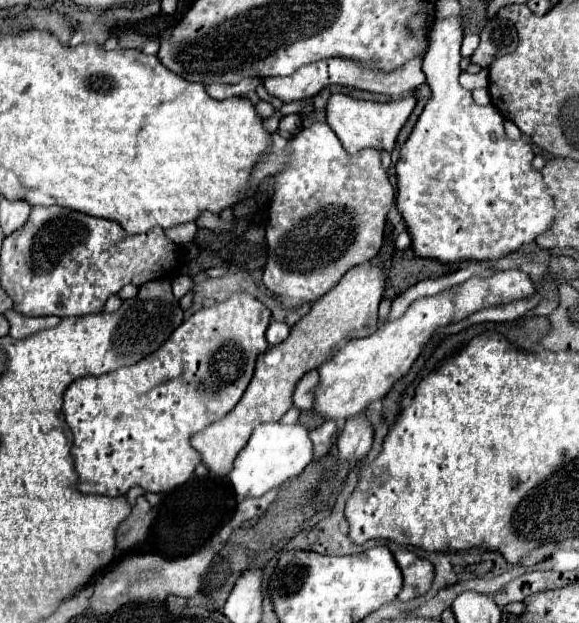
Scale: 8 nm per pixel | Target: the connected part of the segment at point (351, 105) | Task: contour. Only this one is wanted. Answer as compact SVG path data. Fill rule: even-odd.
M334 93L334 95L330 95L328 105L326 105L326 119L328 119L328 125L332 127L332 131L340 137L340 143L344 145L344 149L348 153L356 153L366 147L392 151L396 145L396 137L398 137L400 129L404 127L406 119L410 117L414 105L416 105L416 97L412 97L412 95L396 99L396 101L378 103L378 101L362 101L362 99L350 97L350 95Z

